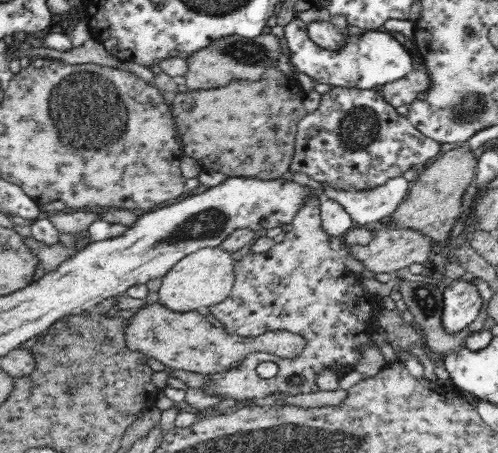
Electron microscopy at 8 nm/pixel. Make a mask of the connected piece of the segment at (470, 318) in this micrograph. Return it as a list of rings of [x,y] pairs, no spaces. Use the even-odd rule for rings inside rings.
[[[470,275],[452,280],[442,288],[442,326],[448,334],[458,334],[476,320],[482,310],[482,297],[474,283],[468,281]]]

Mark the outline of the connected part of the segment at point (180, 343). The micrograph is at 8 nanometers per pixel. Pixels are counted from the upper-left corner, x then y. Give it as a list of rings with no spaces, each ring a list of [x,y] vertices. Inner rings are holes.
[[[160,303],[138,308],[126,324],[126,345],[132,351],[140,351],[166,365],[168,370],[180,369],[198,374],[216,374],[240,366],[250,353],[264,352],[282,358],[294,358],[302,354],[306,339],[288,331],[270,331],[256,337],[238,336],[222,327],[212,325],[203,311],[174,312]]]

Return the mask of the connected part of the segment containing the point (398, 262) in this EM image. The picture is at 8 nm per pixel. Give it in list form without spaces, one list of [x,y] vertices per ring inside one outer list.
[[[384,225],[379,229],[366,246],[352,245],[349,248],[349,253],[356,260],[360,260],[366,270],[370,270],[370,272],[374,272],[375,274],[386,272],[393,275],[400,268],[404,268],[415,262],[424,264],[428,260],[432,246],[431,238],[422,235],[422,233],[416,230],[392,225]]]

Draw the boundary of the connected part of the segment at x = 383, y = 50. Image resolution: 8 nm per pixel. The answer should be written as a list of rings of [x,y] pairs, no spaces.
[[[293,19],[284,27],[284,35],[290,47],[290,66],[296,71],[302,71],[314,78],[316,83],[331,85],[332,87],[354,89],[378,89],[384,84],[395,82],[404,78],[413,69],[414,57],[408,53],[404,45],[400,44],[392,32],[366,31],[360,35],[347,35],[344,48],[332,52],[320,48],[310,37],[306,30],[306,22]]]

